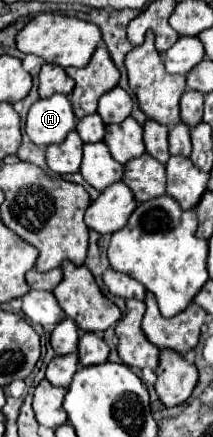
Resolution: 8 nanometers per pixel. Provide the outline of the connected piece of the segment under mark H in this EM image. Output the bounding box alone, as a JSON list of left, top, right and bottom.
[25,95,75,145]

